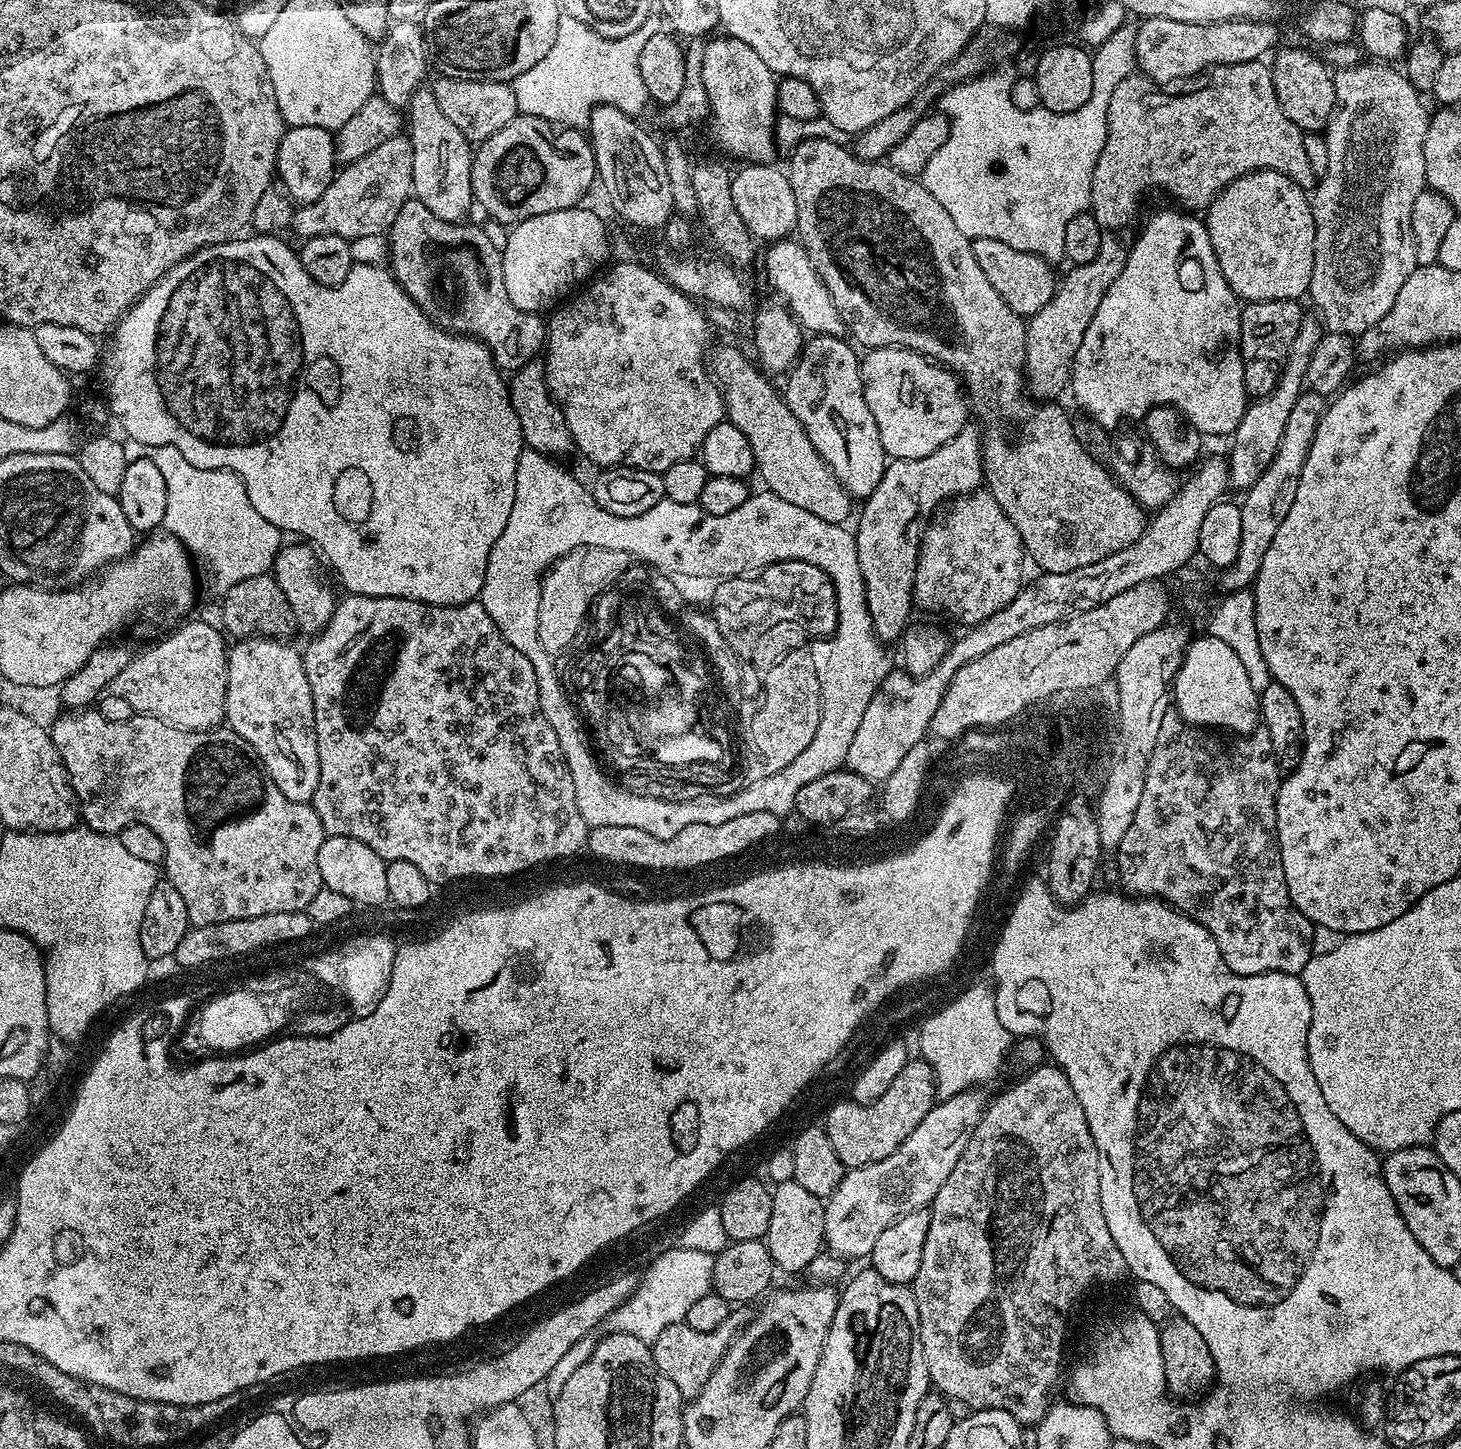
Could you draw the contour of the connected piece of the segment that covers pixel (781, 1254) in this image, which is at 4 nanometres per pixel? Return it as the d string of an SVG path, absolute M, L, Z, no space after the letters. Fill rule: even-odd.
M796 1180L782 1181L775 1185L770 1210L770 1230L766 1243L772 1261L781 1273L803 1273L808 1263L825 1247L824 1206L825 1201L821 1197L810 1194L810 1190L805 1190L803 1186L798 1186Z

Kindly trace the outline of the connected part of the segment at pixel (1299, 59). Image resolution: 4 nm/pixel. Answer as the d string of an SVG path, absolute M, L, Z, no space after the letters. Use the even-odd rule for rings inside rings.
M1282 48L1270 60L1278 106L1282 106L1282 114L1286 114L1286 118L1290 118L1290 122L1294 122L1294 126L1298 126L1301 132L1323 133L1336 105L1333 73L1321 57L1320 61L1314 53L1307 52L1304 48Z

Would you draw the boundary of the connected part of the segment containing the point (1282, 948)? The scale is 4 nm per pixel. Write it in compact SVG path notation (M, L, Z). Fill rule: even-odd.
M1169 710L1165 716L1159 717L1160 729L1158 730L1158 742L1154 742L1154 754L1150 754L1150 766L1146 770L1146 786L1142 790L1142 802L1138 802L1138 814L1134 814L1134 822L1130 822L1130 830L1126 830L1126 838L1122 838L1120 847L1115 849L1114 856L1116 856L1116 868L1120 871L1120 880L1123 891L1131 894L1137 898L1155 898L1163 900L1165 904L1171 904L1172 907L1184 912L1191 920L1197 920L1200 925L1209 932L1214 938L1214 942L1218 942L1218 950L1222 950L1222 958L1226 958L1226 966L1230 966L1230 970L1235 972L1238 976L1262 976L1265 972L1285 972L1291 976L1297 975L1306 966L1306 962L1310 962L1310 958L1314 954L1314 947L1312 948L1312 932L1314 933L1314 926L1302 914L1302 910L1298 910L1298 906L1294 906L1294 902L1290 898L1290 890L1286 890L1286 874L1282 870L1282 858L1280 857L1280 847L1278 846L1278 838L1276 837L1276 795L1280 789L1280 782L1282 773L1276 759L1274 758L1274 746L1270 746L1270 734L1263 726L1258 726L1254 731L1248 733L1247 736L1239 738L1224 738L1228 740L1219 740L1219 735L1213 734L1211 731L1203 728L1197 728L1188 724L1180 717L1179 712Z

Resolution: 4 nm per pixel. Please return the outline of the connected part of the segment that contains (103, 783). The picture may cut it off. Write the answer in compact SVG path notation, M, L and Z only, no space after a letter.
M68 710L65 716L57 718L50 724L50 733L53 744L61 755L62 762L69 774L69 781L77 794L77 802L80 803L80 814L83 823L87 827L96 830L100 824L145 824L162 838L164 843L164 863L162 872L166 875L167 883L182 894L182 902L186 902L186 914L189 925L201 928L218 922L230 922L242 918L258 918L262 914L286 914L287 912L302 912L308 909L314 894L324 887L322 874L318 874L318 850L322 850L322 842L325 838L324 827L318 818L318 814L312 809L311 803L290 802L278 786L264 770L258 754L246 742L246 738L239 736L227 726L217 726L208 729L207 732L191 732L170 726L153 716L141 716L134 714L126 722L106 722L99 710Z

